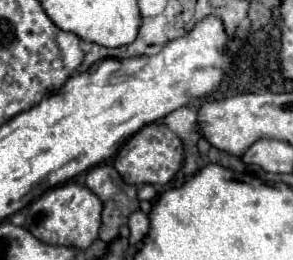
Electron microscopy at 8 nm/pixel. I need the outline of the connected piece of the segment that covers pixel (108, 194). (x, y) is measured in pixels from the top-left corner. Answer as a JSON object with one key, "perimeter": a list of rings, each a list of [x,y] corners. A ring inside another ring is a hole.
{"perimeter":[[[98,165],[90,169],[84,177],[84,185],[98,195],[104,205],[100,239],[110,243],[118,237],[120,225],[124,225],[132,211],[138,209],[136,187],[126,185],[122,177],[110,165]]]}

